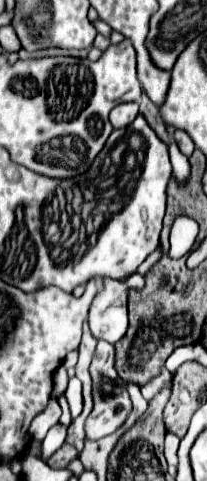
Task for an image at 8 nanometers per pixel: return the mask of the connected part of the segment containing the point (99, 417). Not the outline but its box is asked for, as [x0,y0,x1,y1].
[84,341,132,439]

